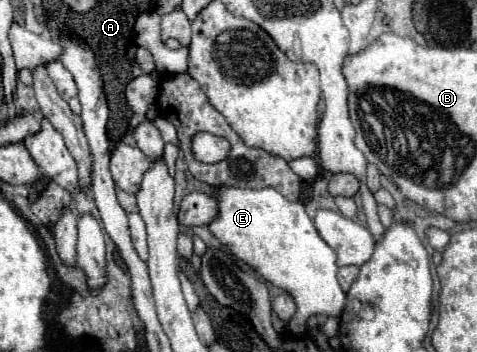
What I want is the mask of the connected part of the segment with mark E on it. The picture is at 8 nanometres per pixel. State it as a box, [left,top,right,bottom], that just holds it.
[209,187,347,333]

